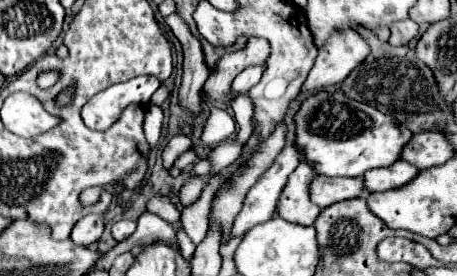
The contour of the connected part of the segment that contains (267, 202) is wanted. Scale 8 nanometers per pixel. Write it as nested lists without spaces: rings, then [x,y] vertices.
[[[289,143],[279,153],[277,161],[273,161],[273,165],[257,179],[257,185],[253,185],[253,189],[249,189],[249,193],[245,195],[245,205],[233,221],[231,237],[241,237],[253,225],[265,223],[273,217],[281,189],[285,187],[289,173],[293,173],[299,161],[301,153],[295,149],[293,143]]]

